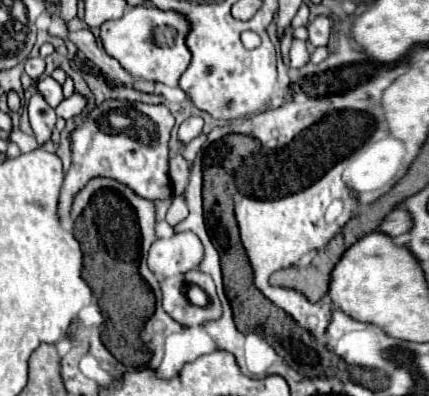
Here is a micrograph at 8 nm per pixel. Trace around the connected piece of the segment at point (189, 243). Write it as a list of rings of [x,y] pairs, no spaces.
[[[175,233],[173,237],[157,239],[151,245],[147,263],[157,277],[169,277],[171,273],[199,269],[203,253],[203,245],[195,233]]]

